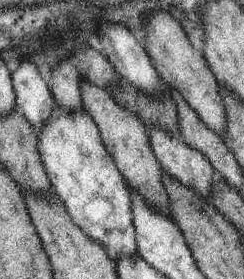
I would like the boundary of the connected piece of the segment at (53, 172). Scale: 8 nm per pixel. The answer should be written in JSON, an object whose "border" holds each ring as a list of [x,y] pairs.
{"border":[[[57,105],[49,121],[38,131],[38,138],[37,149],[53,193],[61,199],[75,225],[87,237],[91,237],[91,241],[103,245],[113,260],[136,257],[138,253],[128,183],[107,153],[100,131],[87,111],[79,109],[67,113],[61,105]]]}

